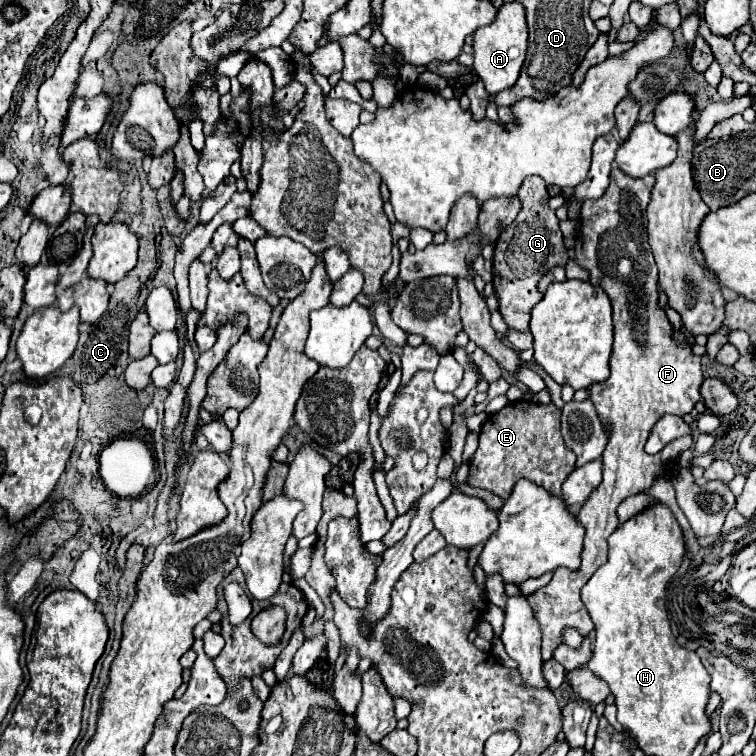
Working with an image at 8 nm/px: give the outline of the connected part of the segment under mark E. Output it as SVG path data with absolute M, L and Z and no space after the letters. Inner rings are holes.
M528 400L512 402L502 412L488 416L480 430L480 444L470 460L468 486L490 490L492 494L506 500L512 486L520 478L542 486L554 496L560 496L562 482L574 470L576 456L566 448L560 436L560 410L550 404L534 404Z

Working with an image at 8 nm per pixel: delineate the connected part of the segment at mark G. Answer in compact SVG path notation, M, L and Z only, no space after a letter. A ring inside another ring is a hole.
M530 176L520 186L518 198L522 202L520 214L510 224L512 236L506 232L496 242L494 250L494 290L500 300L500 314L512 330L530 330L530 310L542 298L538 290L538 280L554 266L564 266L568 254L562 242L562 232L558 228L558 218L548 206L548 190L544 180Z

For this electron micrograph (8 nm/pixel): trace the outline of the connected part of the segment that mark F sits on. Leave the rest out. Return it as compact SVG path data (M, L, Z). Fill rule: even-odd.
M618 168L612 170L610 174L610 186L604 192L600 200L586 200L582 202L580 210L580 236L576 238L576 262L590 274L590 282L600 288L610 296L612 302L612 312L614 312L614 350L610 356L610 376L606 382L592 384L588 388L588 400L594 404L600 420L608 424L608 444L602 454L602 472L604 478L600 486L592 492L588 502L578 510L576 520L584 526L586 536L584 536L584 550L582 550L582 566L578 570L568 570L568 568L558 568L554 570L554 578L550 580L548 586L536 590L534 594L526 596L528 604L532 604L536 622L540 624L542 630L542 660L550 660L552 650L560 644L560 632L566 626L576 628L582 636L590 634L594 628L592 618L588 616L588 610L584 608L584 602L580 600L580 590L588 582L588 576L596 572L606 560L608 560L608 536L618 528L618 518L616 518L616 508L622 500L628 496L634 496L642 490L646 490L656 474L664 470L664 466L678 458L680 454L672 454L676 446L666 446L664 452L660 454L646 454L644 444L646 438L656 424L656 420L664 414L690 414L694 404L700 400L700 386L702 386L702 370L700 370L700 356L694 356L688 344L676 346L672 342L672 326L664 314L664 310L658 308L658 270L654 256L648 246L648 232L646 232L646 208L650 202L650 194L654 188L656 178L652 174L644 178L632 178Z

